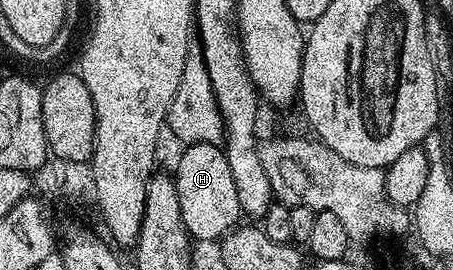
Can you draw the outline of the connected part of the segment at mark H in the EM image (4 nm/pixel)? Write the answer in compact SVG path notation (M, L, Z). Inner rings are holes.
M190 144L183 151L176 164L174 179L185 233L193 241L219 241L242 220L238 189L234 186L234 174L230 174L230 162L220 144Z

